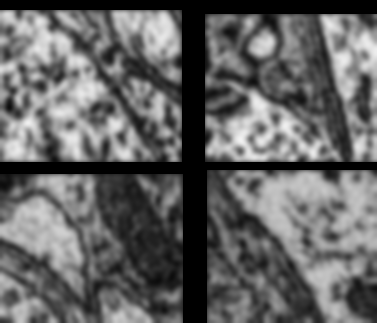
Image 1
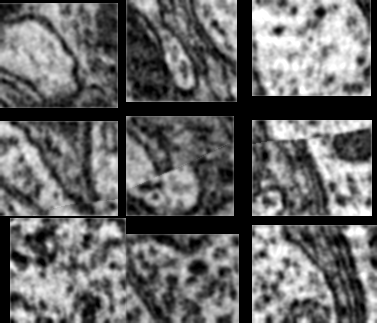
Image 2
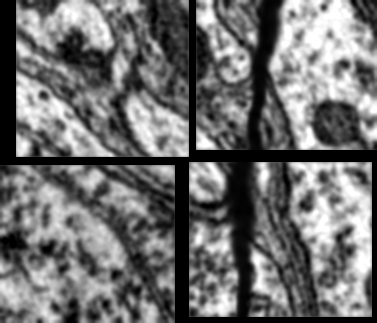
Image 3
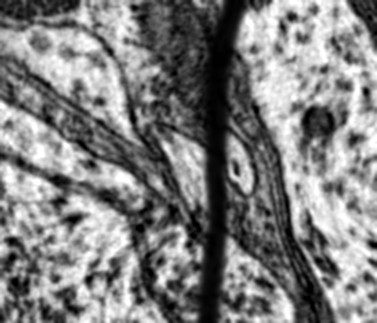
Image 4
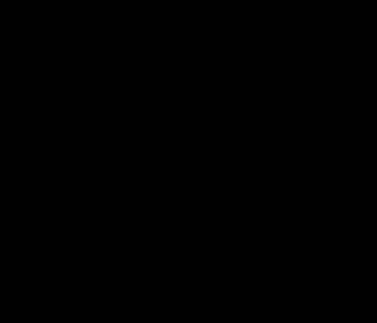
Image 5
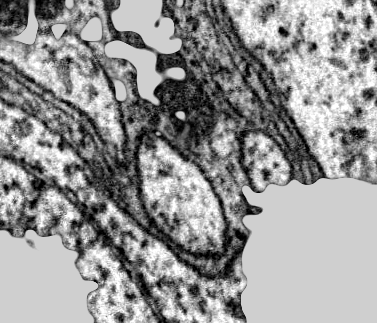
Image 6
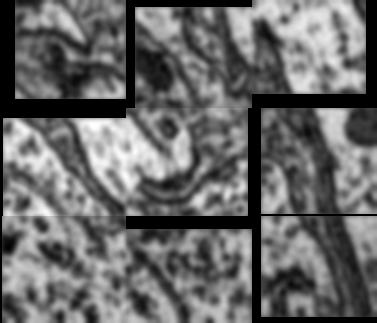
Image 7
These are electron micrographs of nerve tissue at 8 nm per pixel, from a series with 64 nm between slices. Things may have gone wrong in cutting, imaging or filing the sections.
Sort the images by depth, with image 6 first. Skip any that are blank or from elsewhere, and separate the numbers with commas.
6, 4, 1, 2, 3, 7

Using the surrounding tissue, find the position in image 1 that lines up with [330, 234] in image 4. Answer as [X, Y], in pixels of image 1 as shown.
[376, 76]

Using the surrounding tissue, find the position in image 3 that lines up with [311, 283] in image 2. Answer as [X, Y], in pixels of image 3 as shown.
[267, 279]

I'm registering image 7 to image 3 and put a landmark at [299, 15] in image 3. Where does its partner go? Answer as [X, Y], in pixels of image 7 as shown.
[313, 3]

